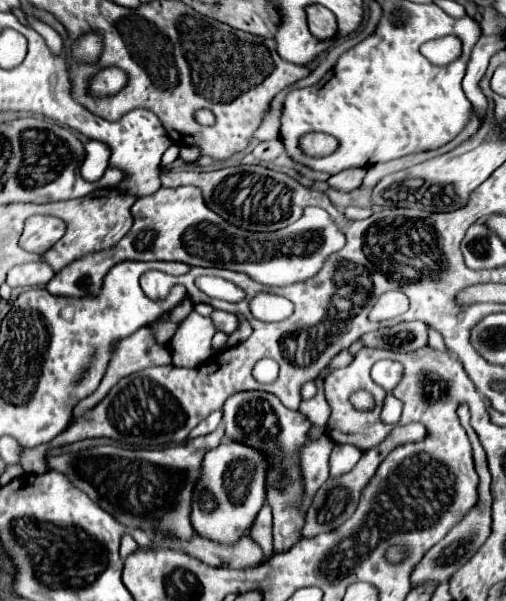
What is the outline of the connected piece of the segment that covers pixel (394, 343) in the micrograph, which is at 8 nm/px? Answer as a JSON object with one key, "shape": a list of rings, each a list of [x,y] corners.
{"shape":[[[421,321],[399,323],[389,329],[377,329],[373,333],[367,333],[367,337],[361,337],[361,341],[353,343],[349,351],[355,355],[363,347],[377,347],[397,353],[411,353],[427,345],[427,329],[429,327]]]}

